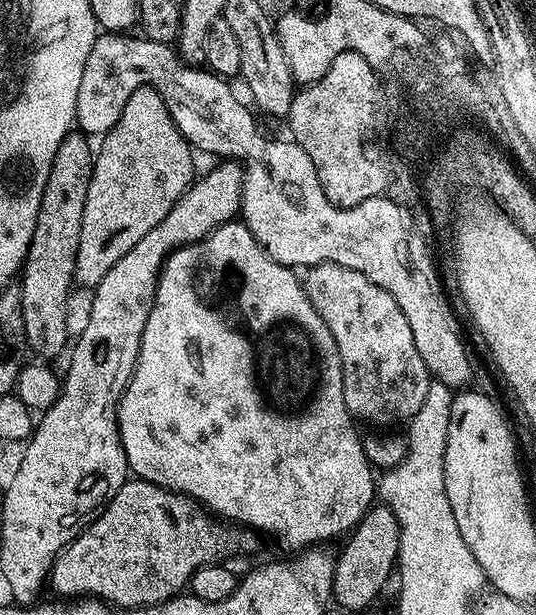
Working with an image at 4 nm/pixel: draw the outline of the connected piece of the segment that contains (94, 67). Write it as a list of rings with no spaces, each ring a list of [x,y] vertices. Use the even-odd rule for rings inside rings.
[[[103,33],[96,38],[93,49],[89,49],[89,61],[81,76],[81,89],[77,89],[75,121],[78,130],[88,137],[107,135],[109,129],[117,125],[119,109],[130,92],[144,85],[157,88],[177,129],[196,152],[219,154],[219,157],[247,155],[243,173],[241,219],[270,259],[292,269],[316,267],[319,263],[336,263],[357,273],[365,273],[365,277],[373,279],[373,261],[363,261],[363,253],[357,253],[357,221],[347,221],[347,205],[340,206],[325,197],[323,181],[317,177],[317,169],[313,169],[309,153],[305,153],[305,149],[301,149],[301,145],[290,138],[271,140],[259,135],[259,127],[251,116],[252,108],[246,102],[243,104],[231,92],[227,84],[230,82],[224,76],[216,75],[214,71],[199,65],[184,63],[170,43],[158,43],[146,37],[134,39],[133,36],[131,33]]]

